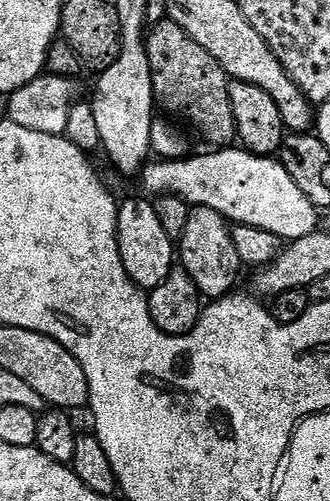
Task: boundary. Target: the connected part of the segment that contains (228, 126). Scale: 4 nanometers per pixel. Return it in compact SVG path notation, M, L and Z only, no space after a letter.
M165 19L147 34L150 71L153 73L153 95L155 104L168 113L177 113L184 121L189 121L212 147L228 147L237 140L236 120L230 107L230 78L206 51L198 47L178 23Z

